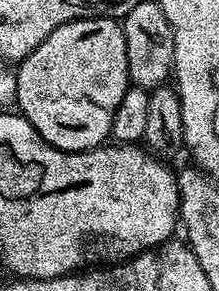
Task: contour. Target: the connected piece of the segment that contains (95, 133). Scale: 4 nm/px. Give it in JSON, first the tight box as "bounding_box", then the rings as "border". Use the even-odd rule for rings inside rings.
{"bounding_box":[17,17,132,153],"border":[[[85,17],[56,27],[17,69],[17,108],[46,142],[66,153],[97,149],[110,137],[116,107],[132,85],[124,31],[112,17]]]}

